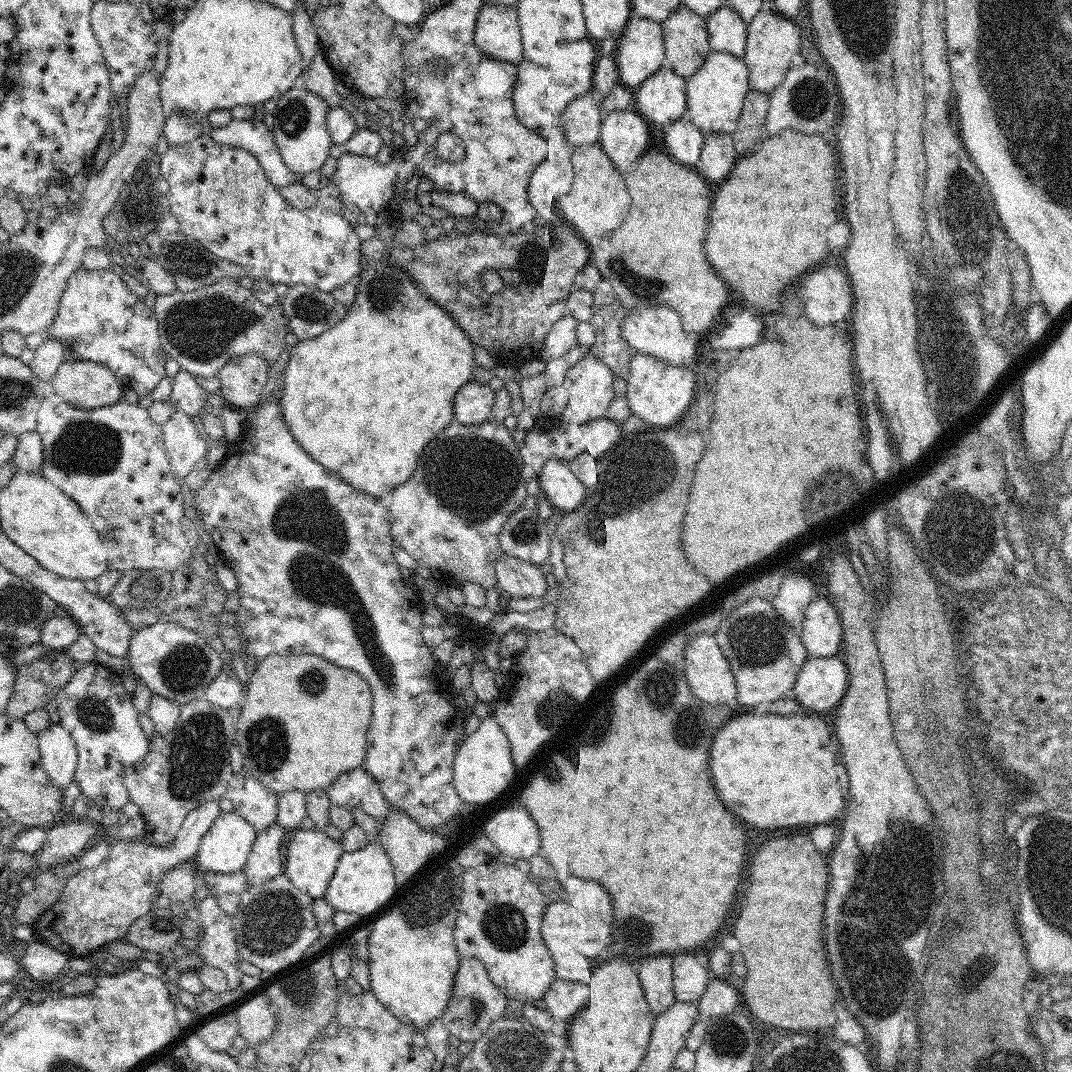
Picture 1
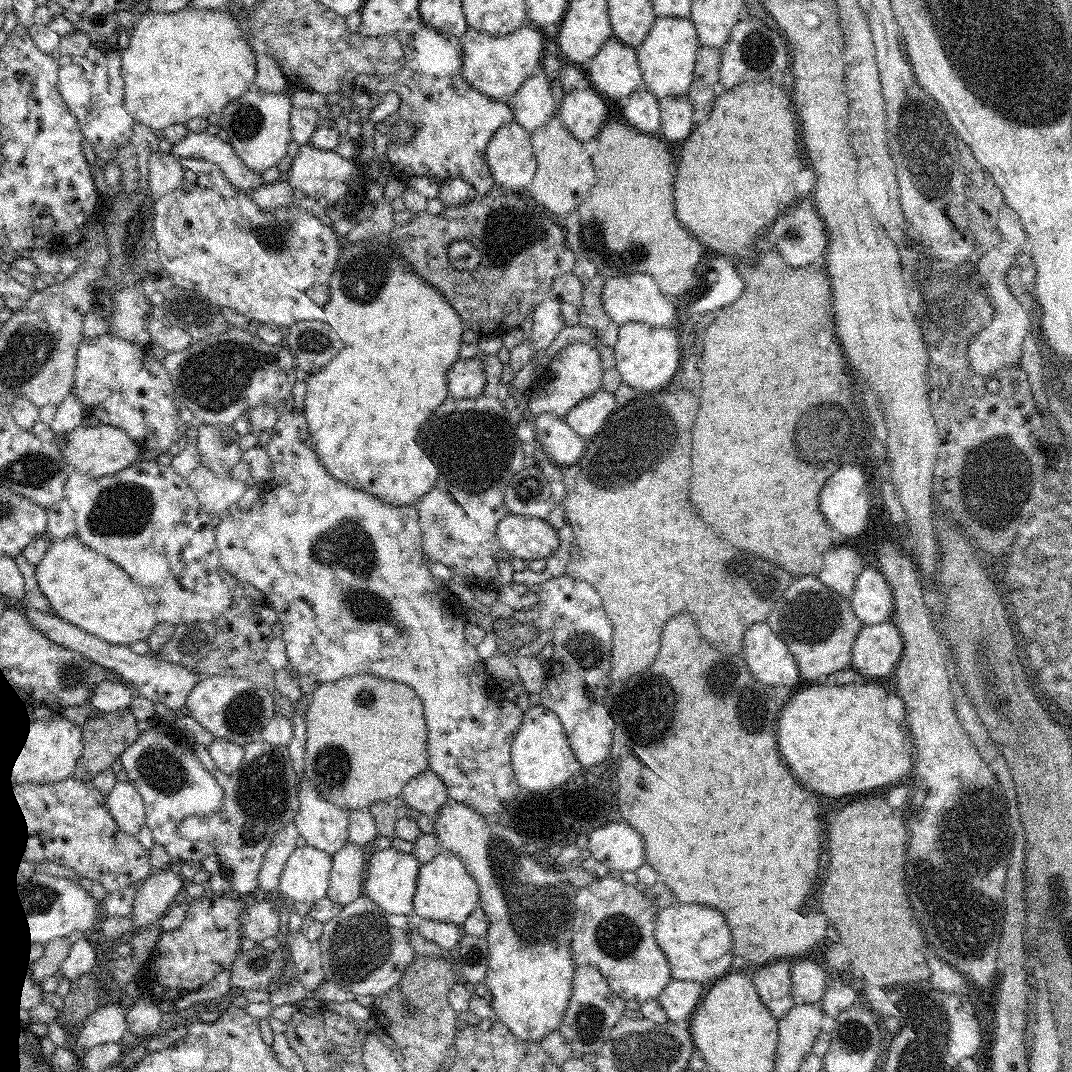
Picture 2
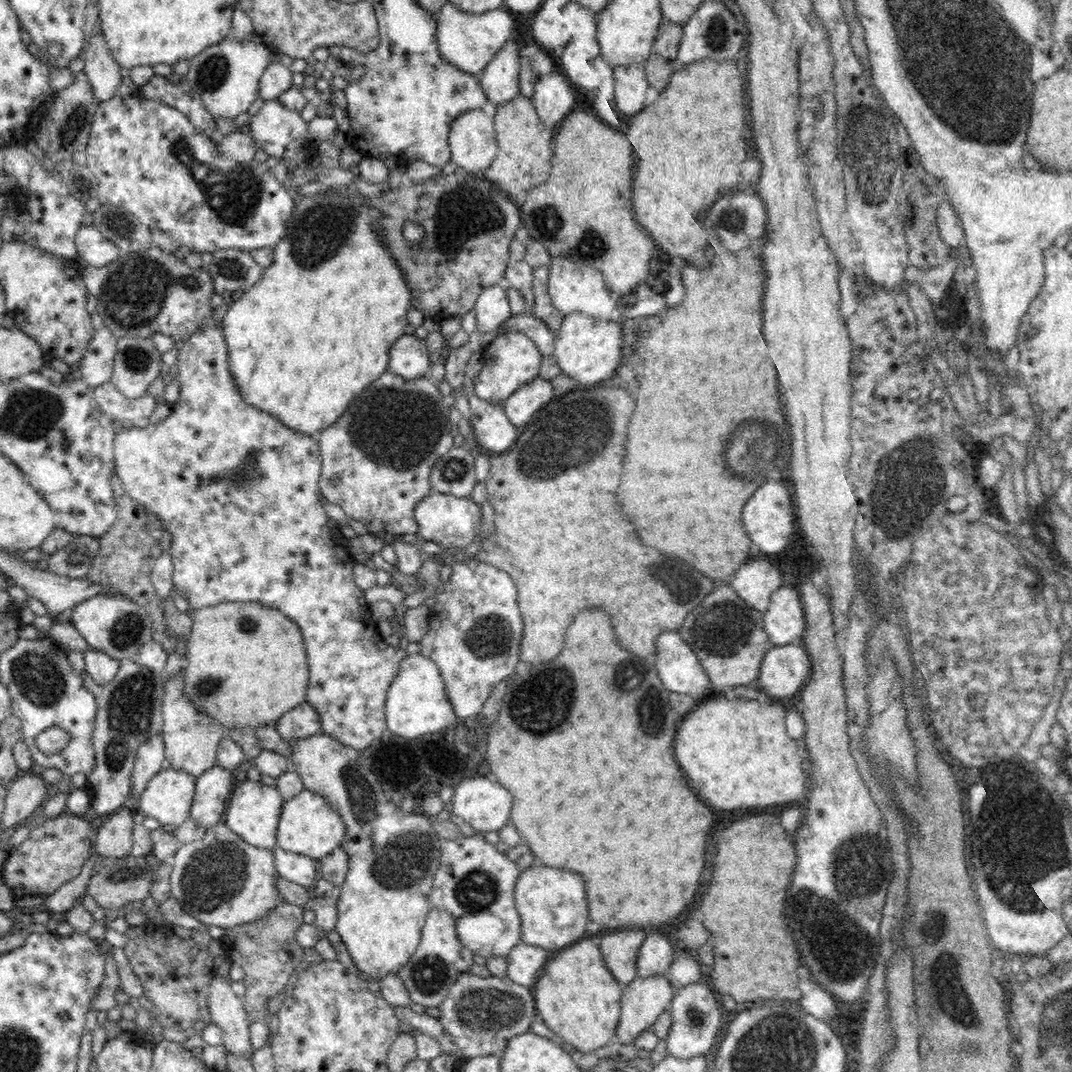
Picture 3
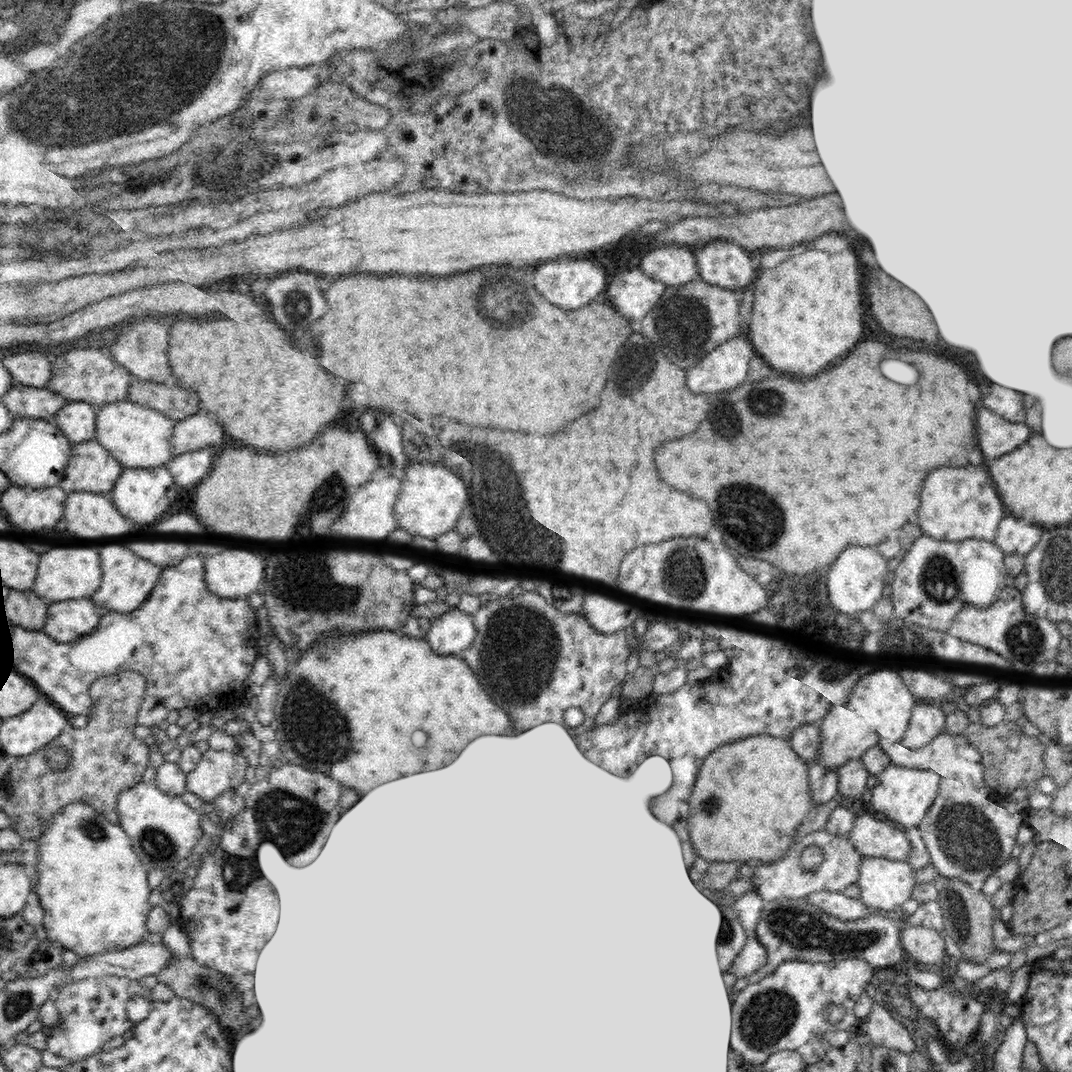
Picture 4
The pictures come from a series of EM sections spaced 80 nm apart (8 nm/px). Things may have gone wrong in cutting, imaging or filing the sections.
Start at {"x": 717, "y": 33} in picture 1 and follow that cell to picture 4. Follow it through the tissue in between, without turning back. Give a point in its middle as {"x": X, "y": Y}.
{"x": 78, "y": 420}

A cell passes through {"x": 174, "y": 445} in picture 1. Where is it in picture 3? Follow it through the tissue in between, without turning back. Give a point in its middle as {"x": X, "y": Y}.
{"x": 110, "y": 401}

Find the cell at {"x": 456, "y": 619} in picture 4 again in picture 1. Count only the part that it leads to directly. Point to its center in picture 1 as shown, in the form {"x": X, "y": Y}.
{"x": 472, "y": 404}

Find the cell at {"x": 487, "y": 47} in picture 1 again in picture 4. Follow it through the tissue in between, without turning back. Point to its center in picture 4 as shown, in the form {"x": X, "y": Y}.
{"x": 64, "y": 622}

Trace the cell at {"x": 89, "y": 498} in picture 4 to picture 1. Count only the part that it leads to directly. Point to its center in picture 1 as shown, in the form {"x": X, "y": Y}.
{"x": 639, "y": 53}

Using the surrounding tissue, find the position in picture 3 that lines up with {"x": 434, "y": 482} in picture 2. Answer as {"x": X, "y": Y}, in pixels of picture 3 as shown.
{"x": 337, "y": 422}

